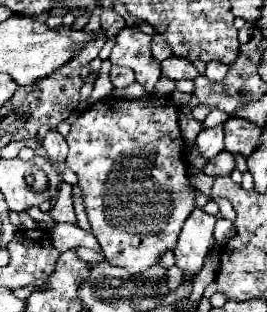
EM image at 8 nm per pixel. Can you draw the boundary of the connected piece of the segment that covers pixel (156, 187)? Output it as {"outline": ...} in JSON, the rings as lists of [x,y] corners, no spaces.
{"outline":[[[124,28],[120,34],[116,34],[114,38],[114,48],[112,48],[112,54],[110,54],[110,62],[114,65],[128,65],[135,74],[136,82],[144,86],[144,94],[142,98],[138,100],[122,100],[122,98],[104,98],[104,100],[98,100],[96,104],[92,104],[90,108],[86,108],[78,120],[72,124],[70,128],[70,134],[66,136],[66,142],[70,146],[70,152],[66,156],[66,166],[78,176],[78,186],[82,190],[82,198],[84,198],[84,210],[88,214],[88,220],[92,224],[92,234],[96,236],[98,244],[102,246],[102,252],[106,256],[106,260],[112,264],[112,266],[124,266],[130,274],[138,274],[138,272],[144,272],[148,270],[152,264],[156,264],[160,260],[160,256],[168,250],[174,250],[176,246],[176,238],[186,222],[186,218],[190,216],[190,212],[196,208],[194,204],[194,198],[196,198],[196,190],[190,186],[188,182],[188,162],[184,160],[184,140],[182,140],[182,134],[180,134],[180,126],[178,126],[178,108],[174,104],[174,100],[170,96],[156,96],[156,82],[160,78],[160,62],[156,58],[152,58],[152,36],[150,34],[144,34],[144,32],[132,32],[132,28]]]}

